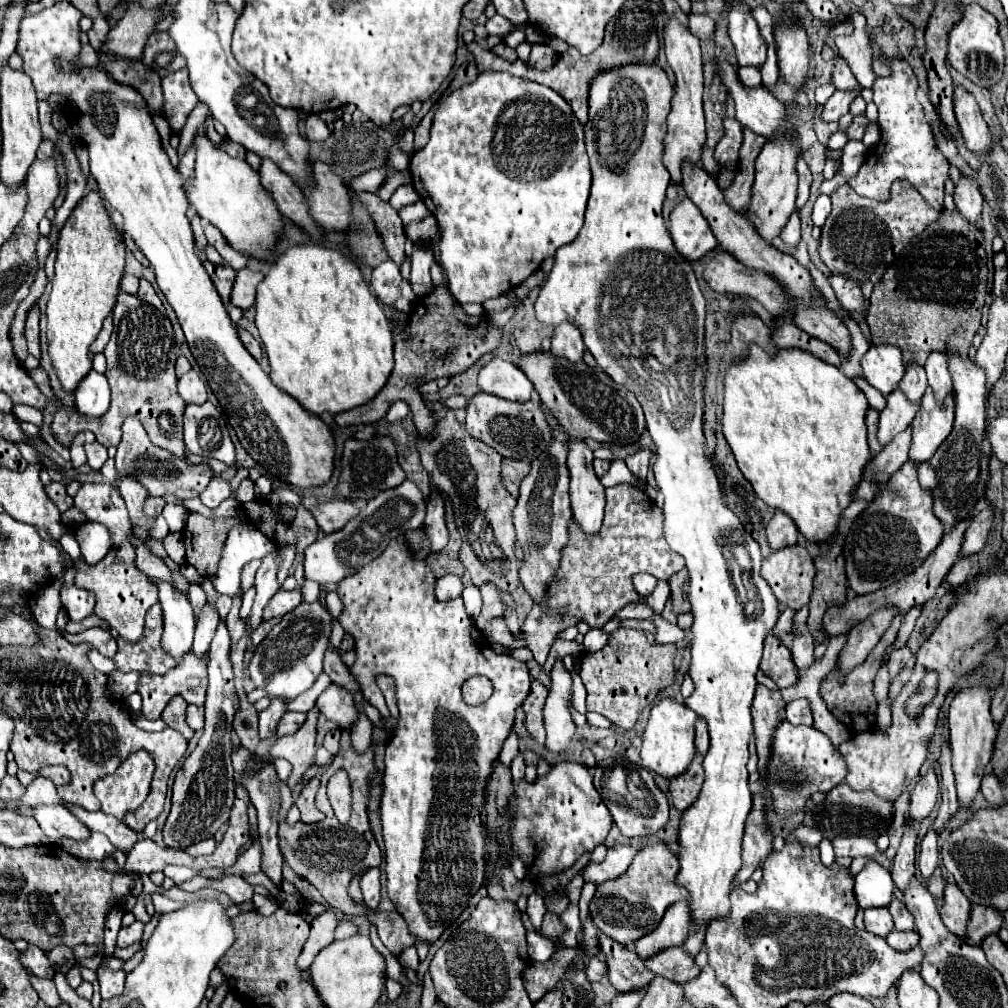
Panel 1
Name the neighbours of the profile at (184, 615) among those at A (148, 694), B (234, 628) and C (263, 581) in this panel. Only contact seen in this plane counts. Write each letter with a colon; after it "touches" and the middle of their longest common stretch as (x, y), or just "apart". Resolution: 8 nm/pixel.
A: touches (184, 654)
B: apart
C: apart

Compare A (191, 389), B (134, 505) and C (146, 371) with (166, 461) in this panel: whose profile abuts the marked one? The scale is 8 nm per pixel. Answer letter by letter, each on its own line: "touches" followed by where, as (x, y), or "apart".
A: apart
B: touches (138, 480)
C: touches (147, 435)

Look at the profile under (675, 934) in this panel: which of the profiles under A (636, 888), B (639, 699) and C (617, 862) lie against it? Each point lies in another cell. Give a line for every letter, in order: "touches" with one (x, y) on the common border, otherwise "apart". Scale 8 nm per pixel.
A: touches (659, 922)
B: apart
C: apart

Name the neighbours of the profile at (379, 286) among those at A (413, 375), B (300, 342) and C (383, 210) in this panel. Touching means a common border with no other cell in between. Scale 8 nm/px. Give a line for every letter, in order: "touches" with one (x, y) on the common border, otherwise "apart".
A: touches (413, 307)
B: touches (375, 295)
C: touches (394, 262)

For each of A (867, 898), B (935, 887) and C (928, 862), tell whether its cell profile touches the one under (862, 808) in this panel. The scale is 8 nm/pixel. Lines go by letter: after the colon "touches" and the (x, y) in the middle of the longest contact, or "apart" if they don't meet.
A: apart
B: apart
C: apart

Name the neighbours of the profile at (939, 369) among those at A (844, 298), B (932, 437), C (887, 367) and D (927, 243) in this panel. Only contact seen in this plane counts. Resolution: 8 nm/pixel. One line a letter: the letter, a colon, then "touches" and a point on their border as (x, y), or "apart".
A: apart
B: touches (934, 395)
C: apart
D: touches (930, 353)

